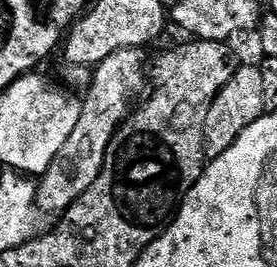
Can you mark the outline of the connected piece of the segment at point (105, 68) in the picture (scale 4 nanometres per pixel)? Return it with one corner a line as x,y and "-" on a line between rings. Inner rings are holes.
140,48
119,50
119,54
111,54
111,58
92,69
87,85
89,97
84,97
79,122
70,138
63,142
63,148
51,162
50,168
39,176
37,206
42,213
64,213
93,185
95,178
99,178
109,143
130,115
129,103
141,88
141,67
145,64
145,54

